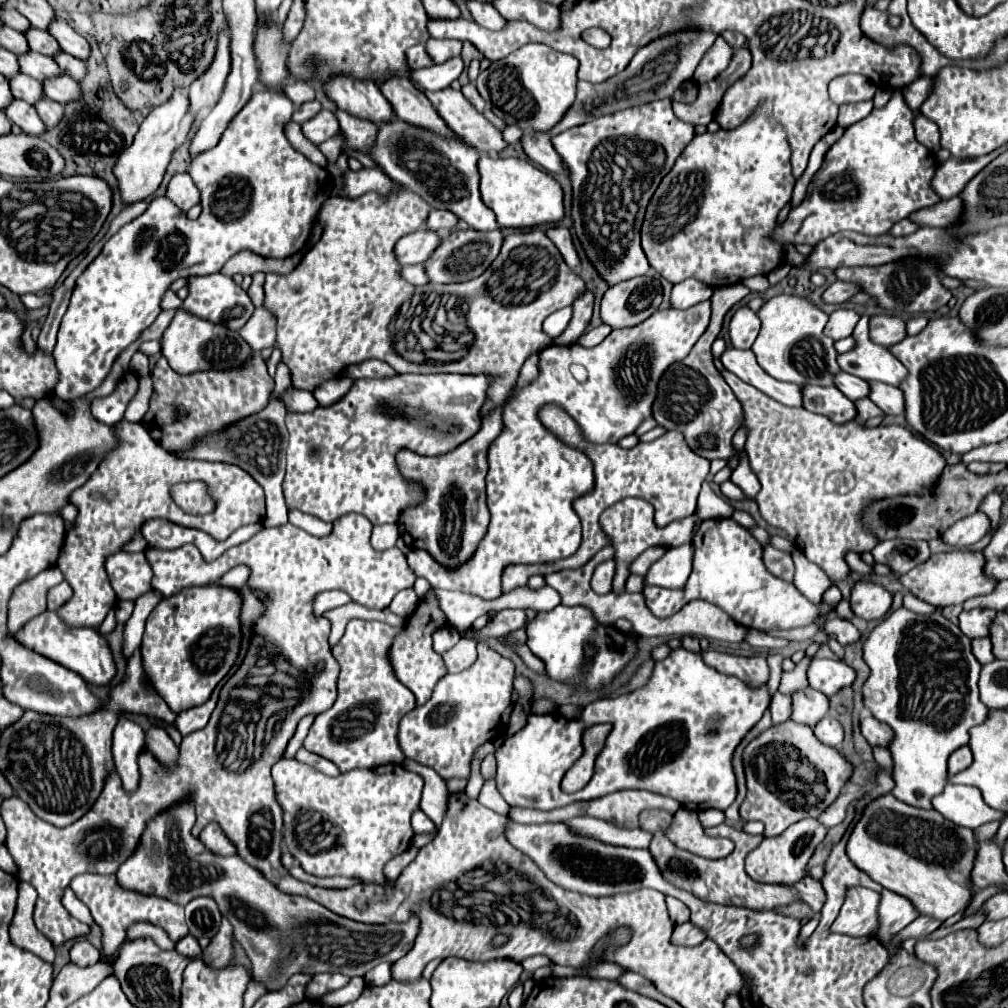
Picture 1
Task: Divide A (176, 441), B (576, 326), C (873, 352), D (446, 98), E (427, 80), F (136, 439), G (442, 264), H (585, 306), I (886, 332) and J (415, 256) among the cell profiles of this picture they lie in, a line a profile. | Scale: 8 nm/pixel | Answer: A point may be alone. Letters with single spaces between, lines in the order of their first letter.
A
B H
C
D
E
F
G
I
J

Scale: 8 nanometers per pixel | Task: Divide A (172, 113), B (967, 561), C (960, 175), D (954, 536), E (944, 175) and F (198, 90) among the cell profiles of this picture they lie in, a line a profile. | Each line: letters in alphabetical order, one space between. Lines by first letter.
A
B
C E
D
F

